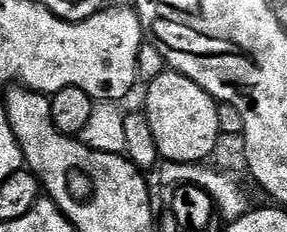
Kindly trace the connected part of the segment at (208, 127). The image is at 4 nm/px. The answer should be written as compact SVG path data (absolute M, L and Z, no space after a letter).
M150 40L144 41L141 52L137 52L138 81L151 82L151 87L147 90L145 113L149 128L153 128L153 140L157 140L159 157L169 162L202 163L221 141L217 124L217 103L184 74L163 74L163 70L167 69L165 56L161 56L161 52Z

